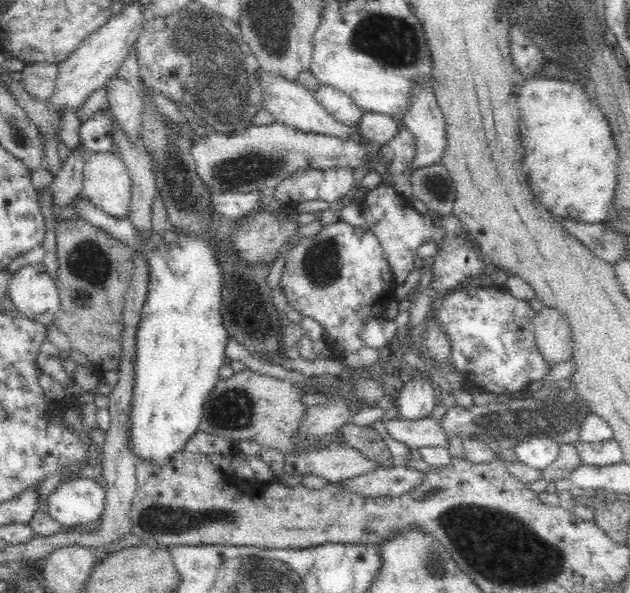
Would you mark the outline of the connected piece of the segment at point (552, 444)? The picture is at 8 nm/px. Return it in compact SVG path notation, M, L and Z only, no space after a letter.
M543 435L520 441L512 450L519 462L544 470L557 459L560 444L557 437L550 438Z

